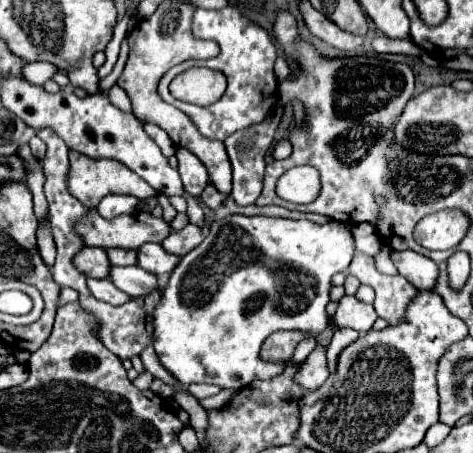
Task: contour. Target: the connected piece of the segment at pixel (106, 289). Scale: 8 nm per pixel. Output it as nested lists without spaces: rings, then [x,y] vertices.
[[[88,279],[88,289],[96,299],[106,301],[110,305],[122,305],[122,303],[126,303],[130,299],[130,295],[124,295],[108,279]]]

